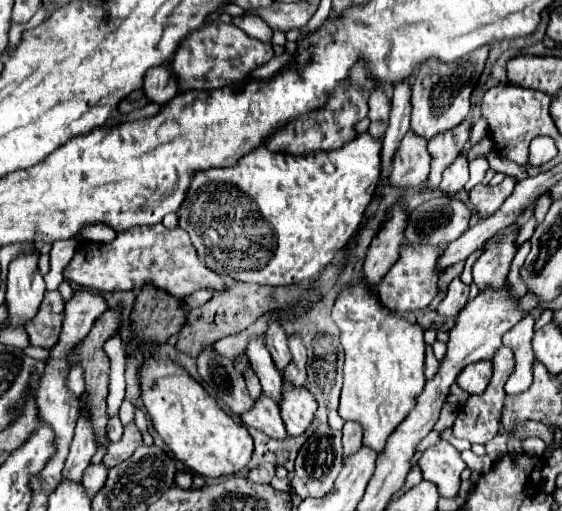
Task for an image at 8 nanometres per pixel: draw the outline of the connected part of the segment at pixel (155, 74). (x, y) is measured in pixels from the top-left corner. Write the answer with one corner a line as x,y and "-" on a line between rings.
161,67
161,69
149,69
149,73
145,75
143,91
149,97
149,101
167,103
179,93
179,85
175,77
169,73
169,69

